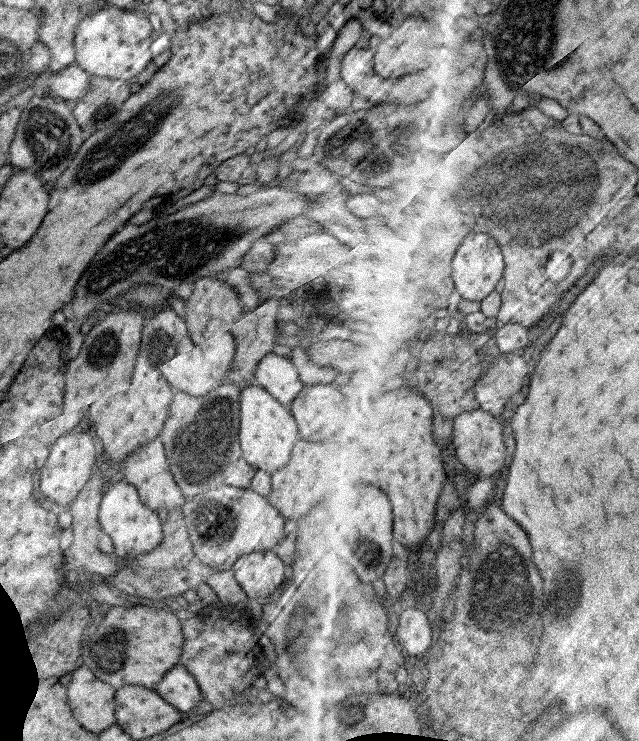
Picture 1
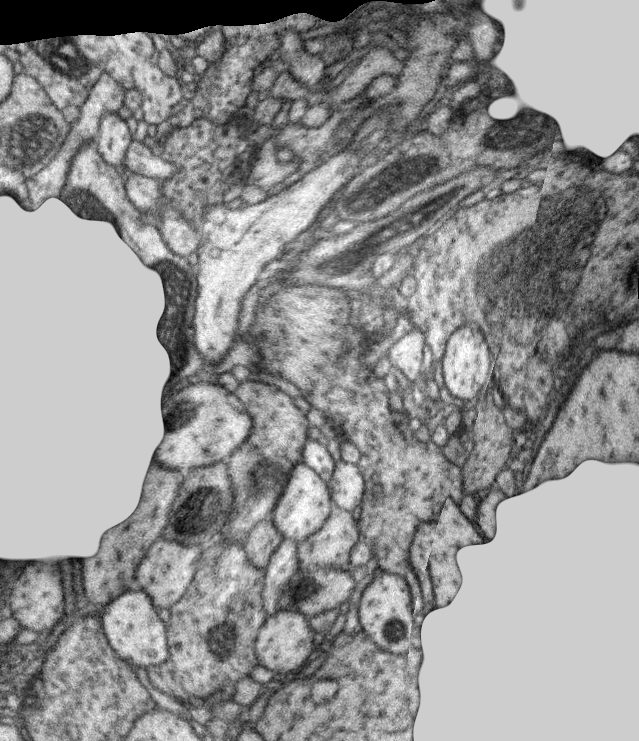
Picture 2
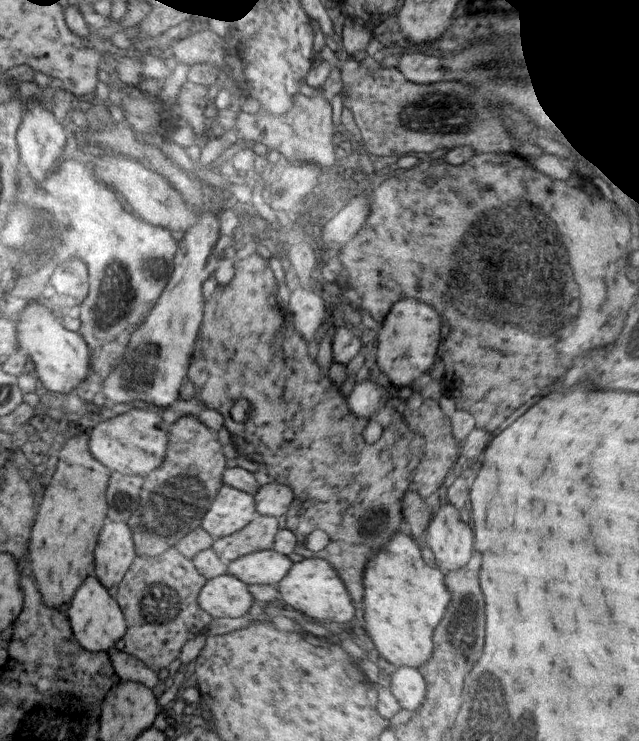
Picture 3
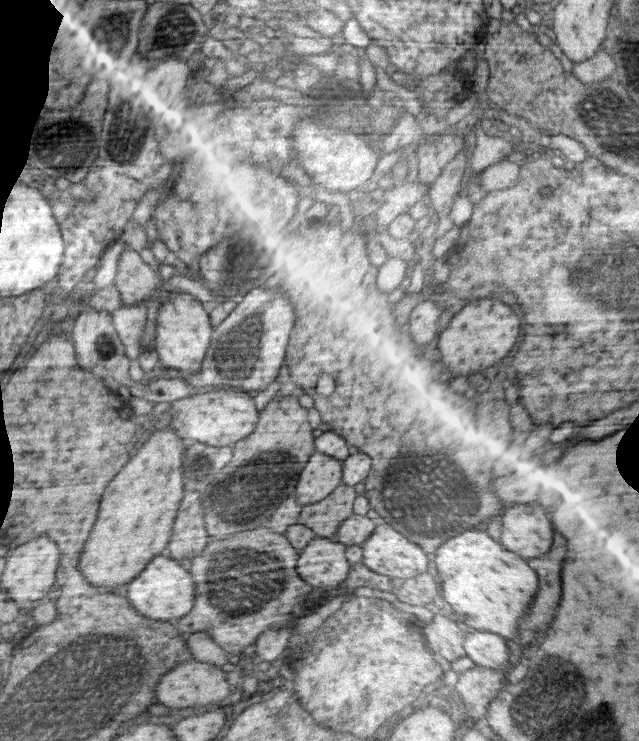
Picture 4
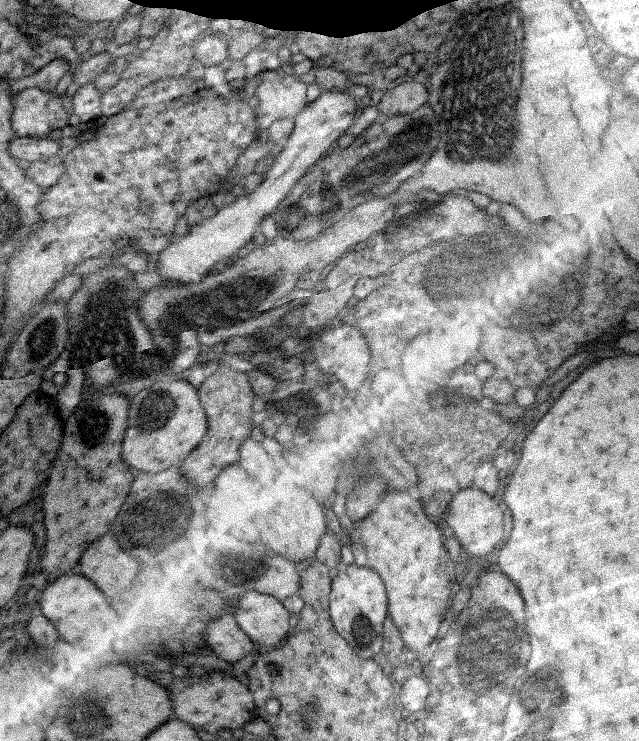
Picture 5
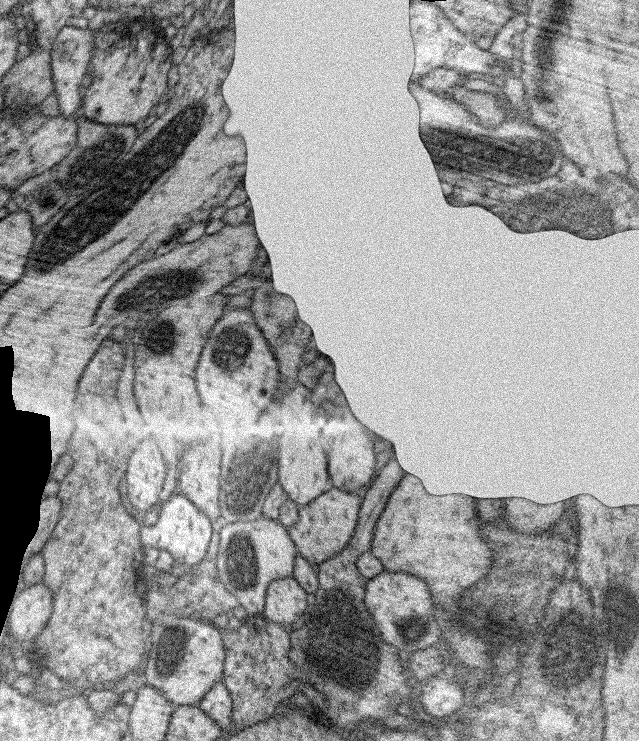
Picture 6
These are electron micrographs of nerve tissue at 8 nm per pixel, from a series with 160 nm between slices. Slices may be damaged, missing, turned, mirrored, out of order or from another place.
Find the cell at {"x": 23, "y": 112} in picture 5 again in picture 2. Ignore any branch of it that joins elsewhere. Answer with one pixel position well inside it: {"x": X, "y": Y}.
{"x": 114, "y": 136}

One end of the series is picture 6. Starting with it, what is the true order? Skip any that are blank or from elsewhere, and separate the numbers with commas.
6, 1, 5, 2, 3, 4

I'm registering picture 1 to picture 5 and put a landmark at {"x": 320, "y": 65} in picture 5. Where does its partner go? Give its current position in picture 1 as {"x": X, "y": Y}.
{"x": 379, "y": 21}

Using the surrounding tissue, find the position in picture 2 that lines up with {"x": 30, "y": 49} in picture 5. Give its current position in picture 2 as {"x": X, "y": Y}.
{"x": 105, "y": 50}

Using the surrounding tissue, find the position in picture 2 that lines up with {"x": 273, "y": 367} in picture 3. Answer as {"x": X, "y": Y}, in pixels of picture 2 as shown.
{"x": 346, "y": 366}

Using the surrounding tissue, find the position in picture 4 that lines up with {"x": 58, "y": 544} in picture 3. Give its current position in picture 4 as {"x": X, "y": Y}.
{"x": 124, "y": 515}

